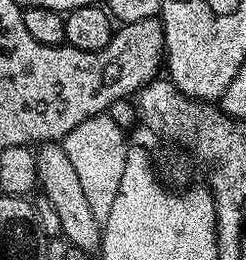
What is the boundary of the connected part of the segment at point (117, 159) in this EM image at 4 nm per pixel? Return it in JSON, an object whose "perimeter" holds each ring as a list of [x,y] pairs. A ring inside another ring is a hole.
{"perimeter":[[[110,113],[95,114],[89,120],[81,120],[73,132],[61,140],[69,164],[81,179],[81,188],[85,191],[85,200],[93,211],[95,219],[102,223],[109,220],[109,211],[113,209],[113,200],[117,196],[117,187],[121,185],[121,175],[125,173],[125,156],[129,153],[127,138],[123,130],[110,118]]]}

